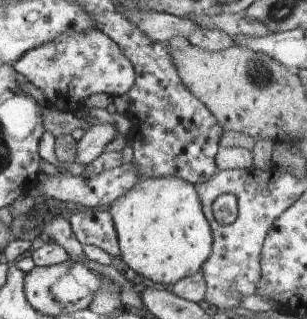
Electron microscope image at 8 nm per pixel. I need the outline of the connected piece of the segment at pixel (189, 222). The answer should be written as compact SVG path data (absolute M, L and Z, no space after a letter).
M152 176L152 177L142 177L136 182L136 185L132 186L123 196L120 196L116 201L111 203L109 207L109 214L113 217L113 222L115 225L115 230L117 233L117 240L119 243L119 250L121 251L121 258L130 267L130 275L141 275L154 281L156 287L171 287L177 281L182 278L194 275L198 270L201 269L202 264L208 259L213 246L213 233L211 227L209 226L209 221L203 212L203 207L201 204L201 199L199 198L198 192L196 191L195 185L182 179L181 177L174 176Z

